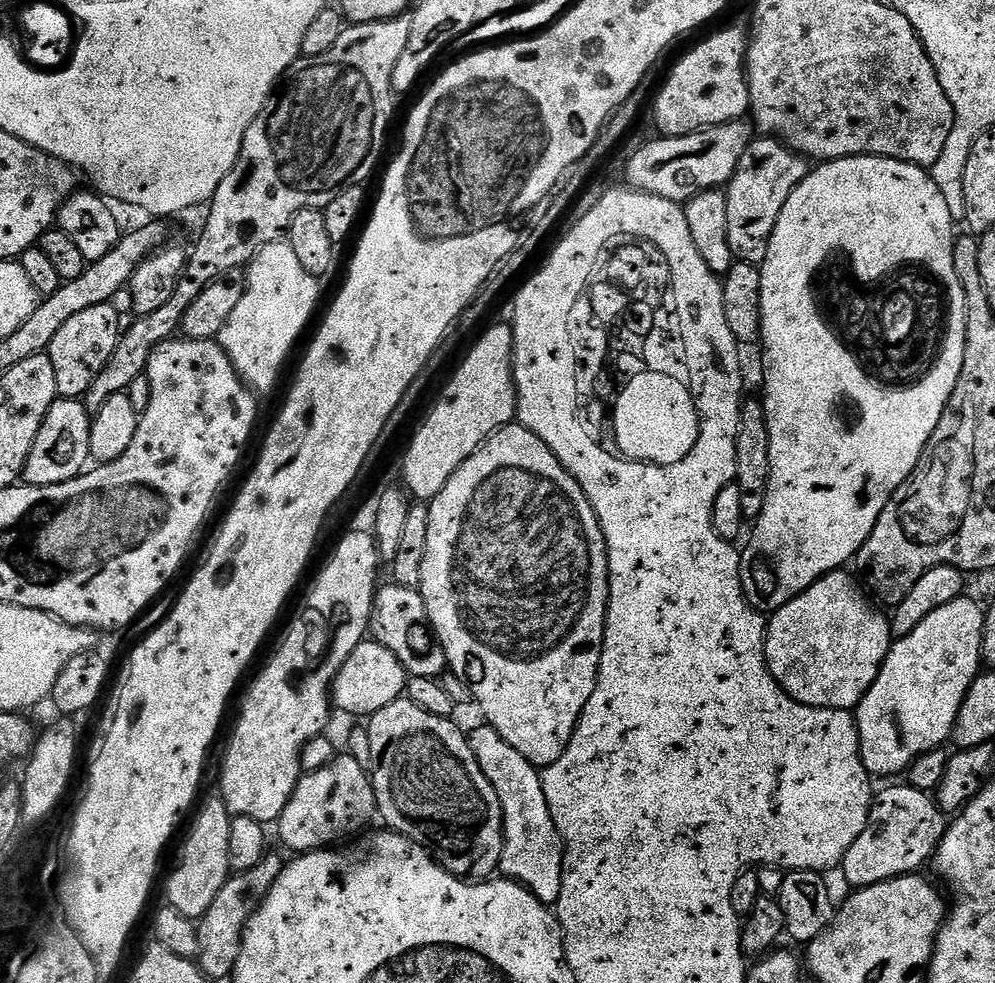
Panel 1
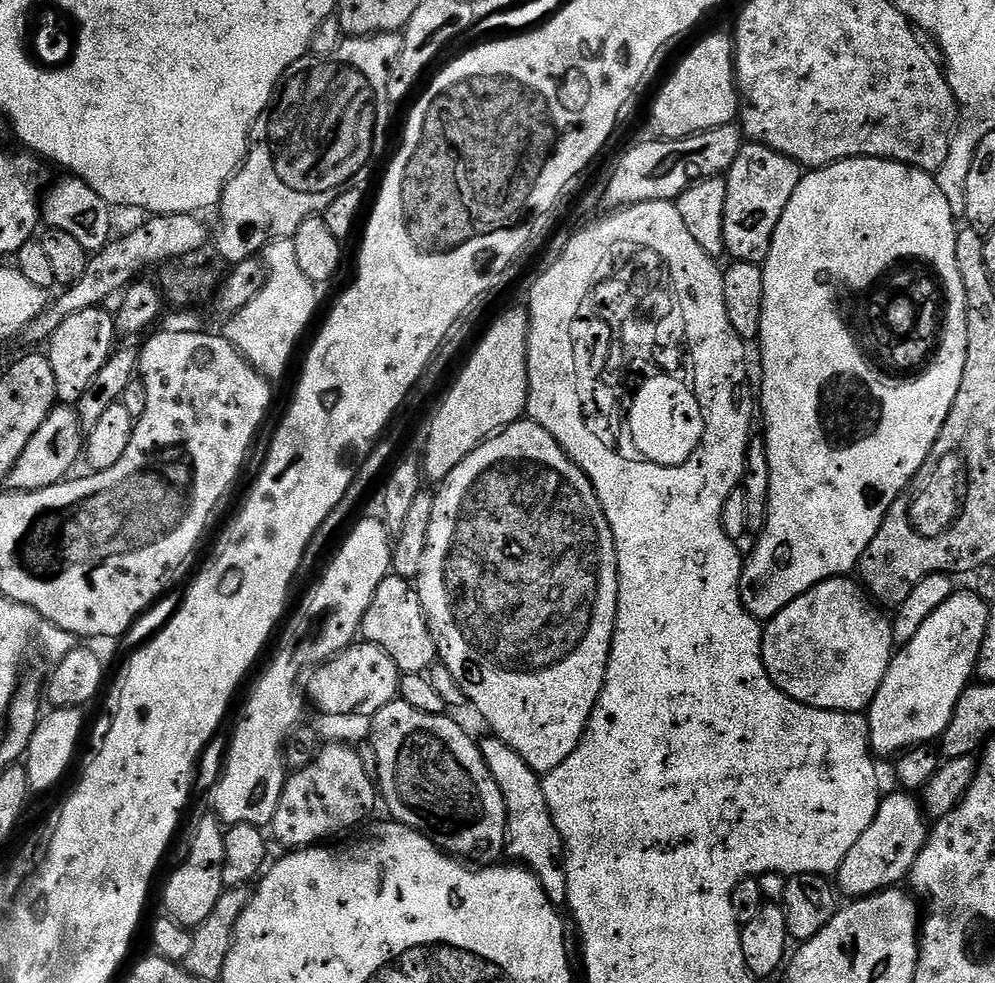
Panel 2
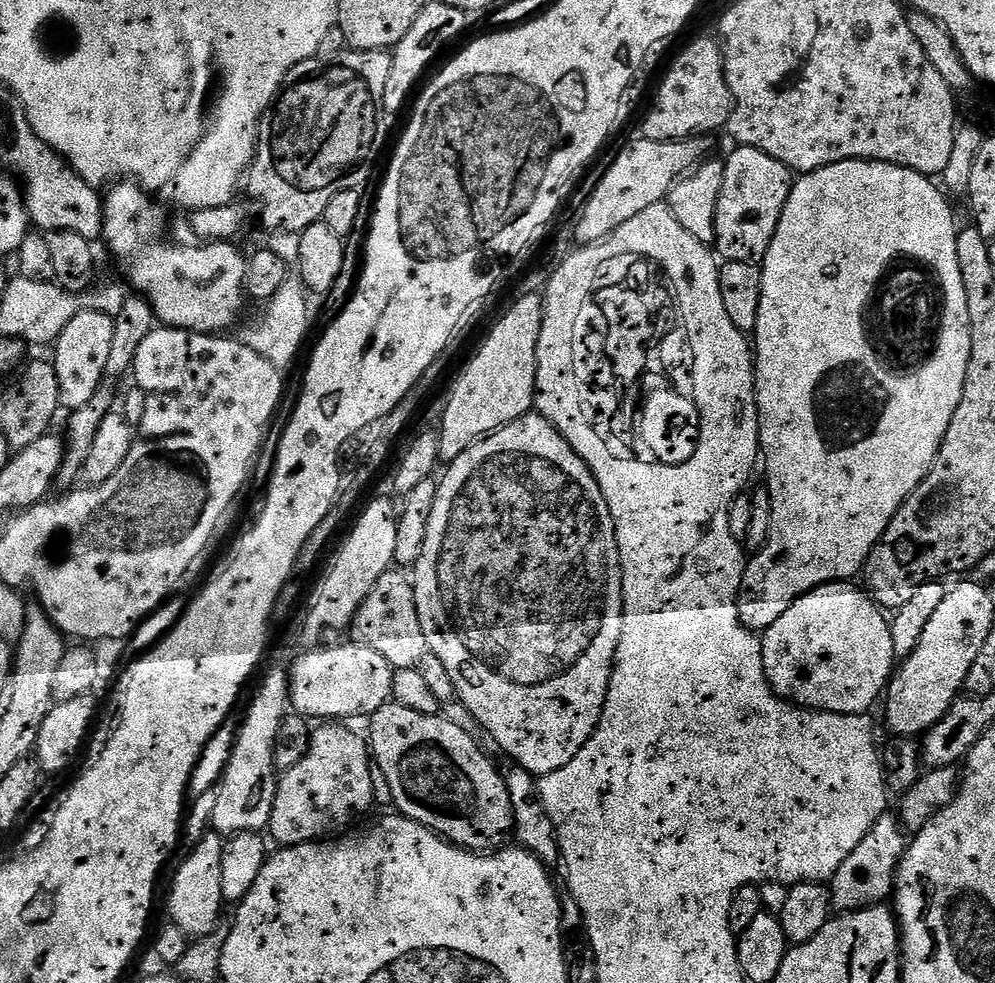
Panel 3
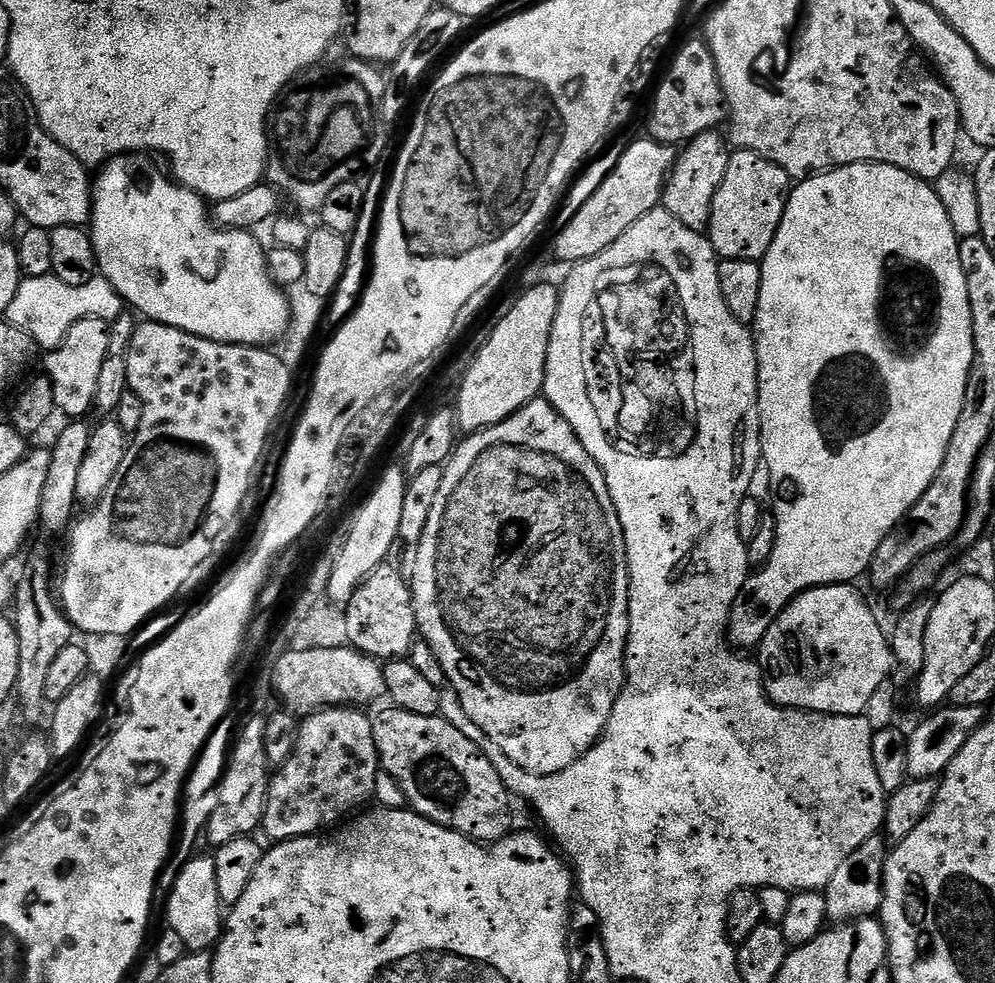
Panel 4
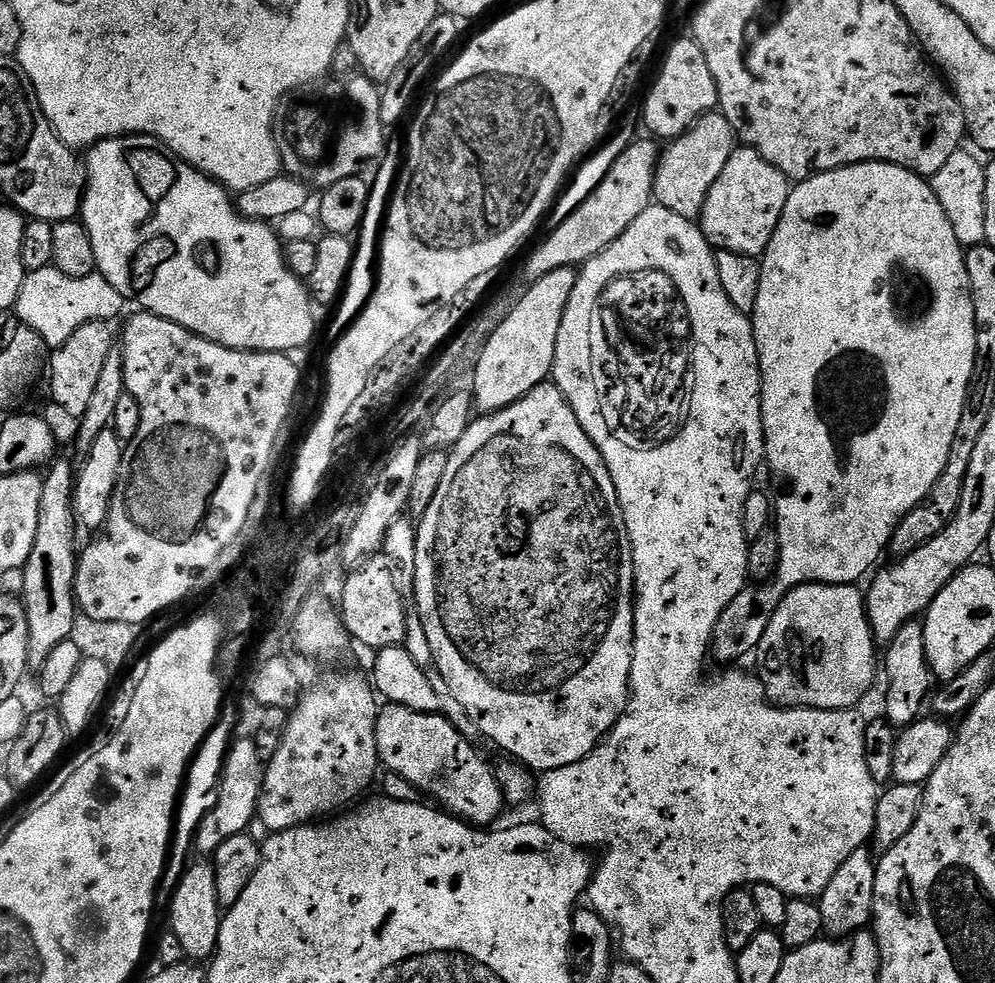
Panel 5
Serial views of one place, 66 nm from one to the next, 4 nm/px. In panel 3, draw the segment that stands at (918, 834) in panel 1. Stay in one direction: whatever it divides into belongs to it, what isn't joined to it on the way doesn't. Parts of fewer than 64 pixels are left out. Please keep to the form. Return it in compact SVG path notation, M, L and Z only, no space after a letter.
M886 814L878 818L878 822L870 826L870 834L866 834L866 838L862 838L862 842L854 846L850 858L846 858L846 862L842 862L842 866L838 866L838 870L832 875L830 891L833 909L841 913L856 912L860 908L885 903L893 895L896 871L909 843L909 837L899 815Z

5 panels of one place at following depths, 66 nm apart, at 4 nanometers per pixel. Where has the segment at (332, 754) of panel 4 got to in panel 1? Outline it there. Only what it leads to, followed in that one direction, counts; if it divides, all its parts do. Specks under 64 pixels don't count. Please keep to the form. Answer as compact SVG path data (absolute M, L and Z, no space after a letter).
M340 754L327 767L301 775L290 802L286 802L286 810L282 810L280 819L275 821L274 829L292 854L318 852L363 833L367 829L364 827L376 815L376 795L369 769L358 766L352 756Z

